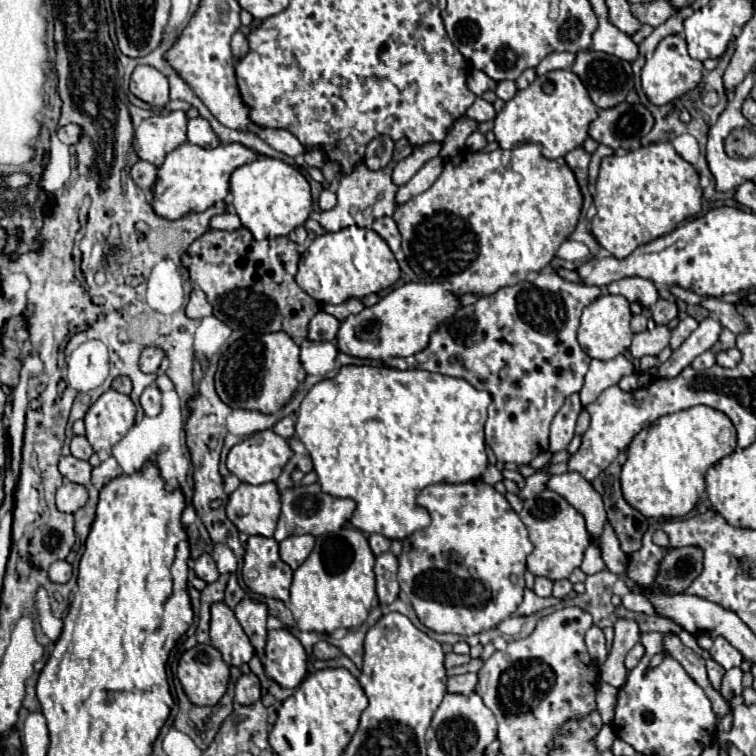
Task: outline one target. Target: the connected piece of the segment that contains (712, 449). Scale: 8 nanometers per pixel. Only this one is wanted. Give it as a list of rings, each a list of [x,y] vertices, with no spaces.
[[[697,405],[665,415],[657,419],[653,427],[637,433],[631,441],[621,471],[623,497],[645,517],[683,517],[697,505],[699,493],[705,491],[707,469],[731,455],[735,447],[735,427],[731,419],[717,409]]]

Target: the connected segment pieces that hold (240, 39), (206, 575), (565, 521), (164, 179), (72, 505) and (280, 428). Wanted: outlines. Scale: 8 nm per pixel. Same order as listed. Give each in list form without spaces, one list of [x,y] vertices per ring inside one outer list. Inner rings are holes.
[[[237,31],[237,33],[233,35],[233,39],[231,39],[231,49],[233,49],[233,55],[235,55],[235,57],[243,57],[243,53],[247,53],[247,49],[249,49],[247,37],[245,37],[241,31]]]
[[[201,555],[195,565],[193,565],[193,571],[199,579],[207,581],[207,583],[213,583],[217,577],[219,577],[219,571],[215,569],[215,561],[211,561],[211,555]]]
[[[545,489],[535,499],[523,501],[523,511],[519,513],[521,521],[529,531],[529,539],[533,543],[533,553],[527,557],[527,569],[537,577],[549,577],[553,581],[567,579],[573,569],[577,569],[583,561],[583,553],[587,549],[587,529],[583,515],[571,507],[561,495]]]
[[[193,143],[179,145],[171,153],[167,153],[165,161],[157,167],[157,181],[153,185],[153,199],[151,199],[151,207],[153,207],[155,215],[159,215],[163,219],[169,219],[169,221],[175,221],[175,219],[181,219],[181,217],[185,217],[189,213],[203,213],[203,211],[207,211],[217,201],[223,201],[227,197],[227,193],[229,193],[229,175],[237,167],[241,167],[241,165],[245,165],[245,163],[257,159],[257,157],[259,155],[255,151],[251,151],[251,149],[247,149],[247,147],[239,145],[239,143],[219,145],[215,149],[203,149],[203,147],[193,145]]]
[[[65,481],[63,487],[57,491],[57,509],[63,513],[75,513],[87,503],[87,491],[83,485],[75,485]]]
[[[283,417],[283,419],[273,427],[273,431],[275,431],[277,435],[289,439],[289,437],[295,433],[295,423],[293,423],[291,417]]]

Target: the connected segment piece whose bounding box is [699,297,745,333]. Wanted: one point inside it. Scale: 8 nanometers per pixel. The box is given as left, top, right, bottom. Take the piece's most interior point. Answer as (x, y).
(725, 312)

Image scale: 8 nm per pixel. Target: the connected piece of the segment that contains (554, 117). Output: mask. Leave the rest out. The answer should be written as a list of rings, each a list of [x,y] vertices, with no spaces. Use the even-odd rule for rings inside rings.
[[[557,69],[537,77],[527,89],[517,91],[517,95],[497,113],[493,133],[501,149],[513,149],[523,143],[539,143],[543,145],[543,155],[547,159],[559,159],[583,145],[589,123],[597,117],[597,113],[599,109],[589,99],[579,77],[571,69]]]

